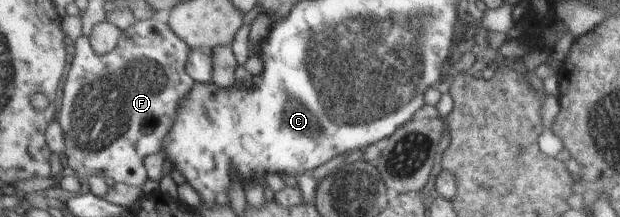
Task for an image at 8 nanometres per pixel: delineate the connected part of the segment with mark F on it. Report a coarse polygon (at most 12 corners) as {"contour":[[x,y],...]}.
{"contour":[[153,17],[109,53],[76,39],[68,171],[141,187],[194,86]]}

